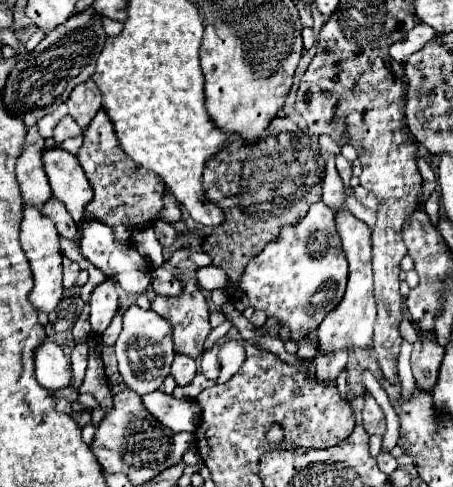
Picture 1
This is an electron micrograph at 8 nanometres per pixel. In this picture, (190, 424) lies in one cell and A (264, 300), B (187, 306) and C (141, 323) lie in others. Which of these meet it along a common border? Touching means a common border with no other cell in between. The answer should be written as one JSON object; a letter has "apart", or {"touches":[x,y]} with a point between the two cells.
{"A":"apart","B":"apart","C":{"touches":[151,391]}}

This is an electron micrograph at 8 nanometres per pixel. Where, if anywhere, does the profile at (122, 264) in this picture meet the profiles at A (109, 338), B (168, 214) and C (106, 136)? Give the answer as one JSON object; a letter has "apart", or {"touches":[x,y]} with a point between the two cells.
{"A":"apart","B":"apart","C":{"touches":[103,221]}}

